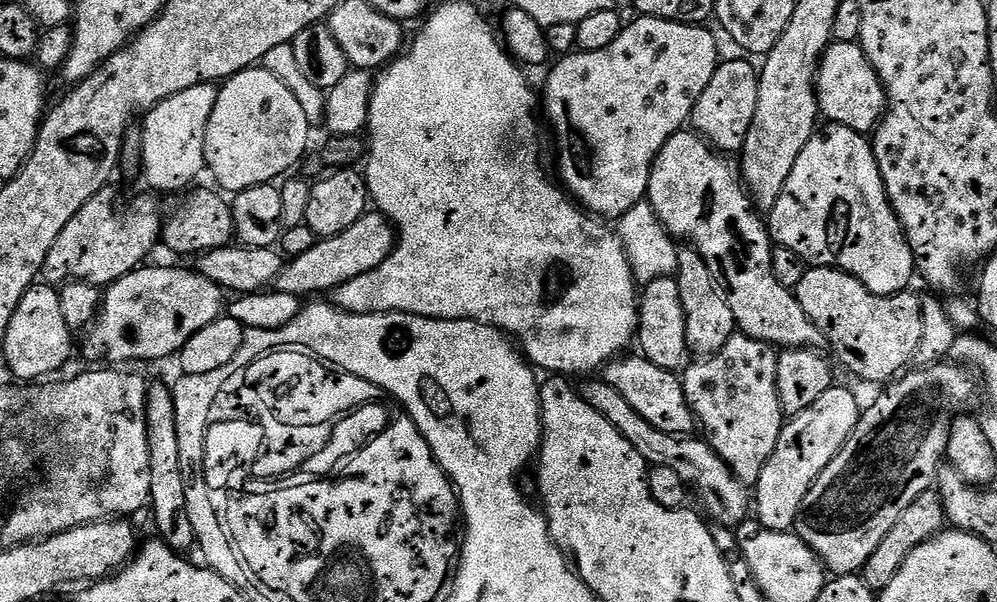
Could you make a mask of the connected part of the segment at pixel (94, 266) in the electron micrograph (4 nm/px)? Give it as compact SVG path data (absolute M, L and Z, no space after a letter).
M105 190L94 194L94 198L90 198L90 202L66 222L62 234L58 234L58 242L54 242L50 254L46 254L42 276L47 283L63 286L77 280L104 290L136 271L147 261L144 259L155 250L156 244L158 248L166 219L165 213L160 213L160 204L156 201L159 199L152 194L136 196L132 208L119 212L112 205L110 193Z

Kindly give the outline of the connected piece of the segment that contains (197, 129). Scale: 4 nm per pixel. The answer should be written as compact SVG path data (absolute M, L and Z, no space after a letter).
M216 84L190 86L190 90L182 90L158 102L143 117L140 154L144 180L153 188L149 188L153 193L183 193L197 183L195 180L200 175L205 175L206 126L214 110L217 91Z

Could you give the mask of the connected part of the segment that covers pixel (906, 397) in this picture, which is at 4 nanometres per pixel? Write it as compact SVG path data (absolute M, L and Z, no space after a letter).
M939 362L928 367L916 366L905 371L895 382L889 383L883 389L885 392L869 408L867 405L861 411L856 429L806 494L794 529L802 542L806 542L810 550L814 550L814 554L833 577L857 575L870 554L878 550L882 538L890 534L894 522L898 522L898 518L906 514L906 506L910 506L914 498L935 485L936 475L948 455L952 423L967 413L964 411L971 406L976 388L978 392L977 381L975 380L975 384L972 377L973 373L967 367L955 362Z

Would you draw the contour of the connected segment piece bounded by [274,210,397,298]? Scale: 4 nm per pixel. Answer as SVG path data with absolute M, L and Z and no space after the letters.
M369 210L362 218L358 218L358 222L354 222L354 226L350 226L350 230L342 230L342 234L337 236L317 239L314 250L291 257L276 279L275 291L301 298L307 298L311 292L331 293L332 289L351 284L362 274L380 268L396 247L396 238L394 225L379 211Z

